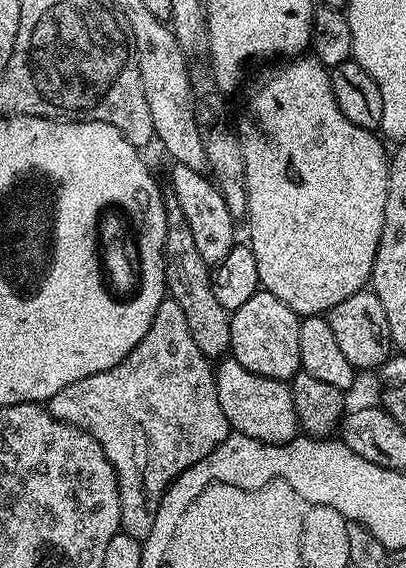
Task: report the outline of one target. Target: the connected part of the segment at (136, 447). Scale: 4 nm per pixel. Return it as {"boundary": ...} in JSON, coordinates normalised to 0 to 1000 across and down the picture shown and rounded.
{"boundary":[[[406,523],[397,530],[397,537],[387,537],[387,551],[367,572],[367,586],[357,586],[357,593],[347,593],[347,600],[296,639],[278,643],[278,650],[259,650],[249,657],[200,664],[200,671],[180,671],[180,678],[160,678],[160,685],[150,685],[131,701],[113,704],[111,715],[123,731],[200,755],[209,762],[219,762],[219,769],[229,769],[239,776],[239,783],[254,787],[259,805],[278,819],[283,838],[293,849],[293,873],[298,875],[298,917],[293,924],[300,940],[345,952],[367,945],[367,937],[377,931],[377,917],[387,912],[387,889],[397,889],[397,875],[406,868],[406,861],[416,861],[421,849],[448,829],[466,826],[466,819],[485,819],[485,812],[495,812],[495,805],[515,805],[515,798],[525,798],[525,790],[534,790],[534,783],[544,783],[544,776],[554,776],[554,769],[571,764],[554,727],[544,720],[544,706],[534,699],[534,678],[530,676],[522,641],[510,627],[495,621],[495,614],[485,614],[485,606],[466,586],[466,570],[456,565],[456,551],[446,544],[446,537],[436,537],[436,530],[419,523]]]}

